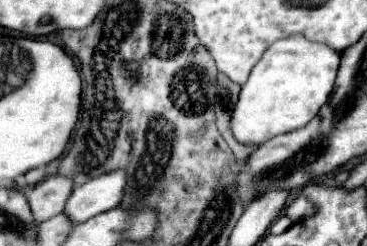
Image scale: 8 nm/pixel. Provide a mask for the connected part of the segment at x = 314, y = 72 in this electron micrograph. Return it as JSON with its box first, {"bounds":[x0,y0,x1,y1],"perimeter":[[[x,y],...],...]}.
{"bounds":[231,35,339,145],"perimeter":[[[301,35],[275,41],[253,67],[231,113],[231,133],[239,143],[261,145],[277,135],[305,127],[327,101],[339,67],[339,53]]]}

